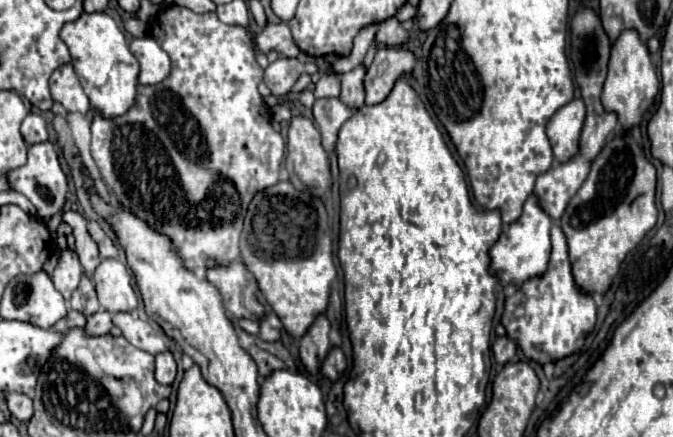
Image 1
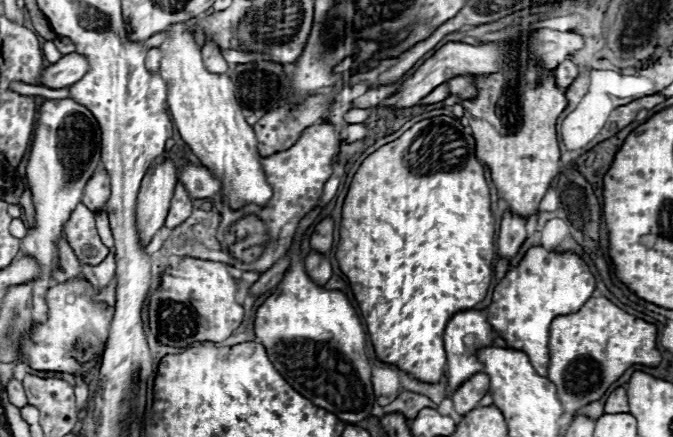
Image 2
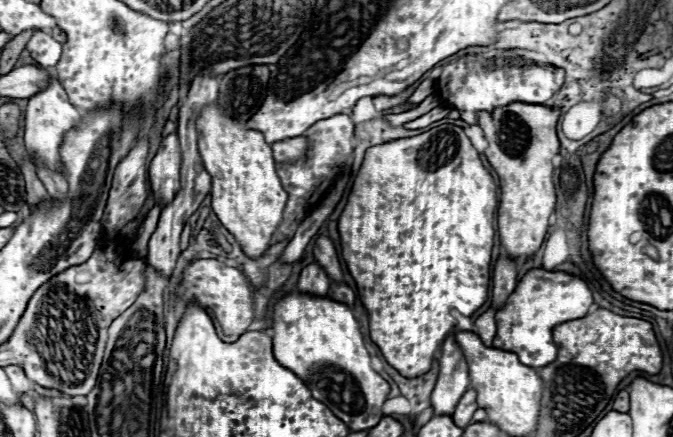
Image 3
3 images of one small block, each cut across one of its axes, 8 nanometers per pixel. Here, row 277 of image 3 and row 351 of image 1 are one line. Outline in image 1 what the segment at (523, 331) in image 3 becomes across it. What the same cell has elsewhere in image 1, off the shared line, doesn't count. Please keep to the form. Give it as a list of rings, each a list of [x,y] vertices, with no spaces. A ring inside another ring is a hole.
[[[560,226],[552,228],[552,254],[546,272],[540,278],[526,280],[516,294],[508,300],[504,326],[510,338],[518,342],[518,346],[524,350],[524,354],[530,360],[536,360],[540,364],[554,362],[558,358],[564,358],[576,350],[582,348],[586,336],[592,332],[596,324],[596,304],[594,298],[580,290],[580,286],[574,282],[570,260],[568,260],[568,246],[564,232]],[[516,306],[524,308],[524,316],[514,318],[512,312]]]

